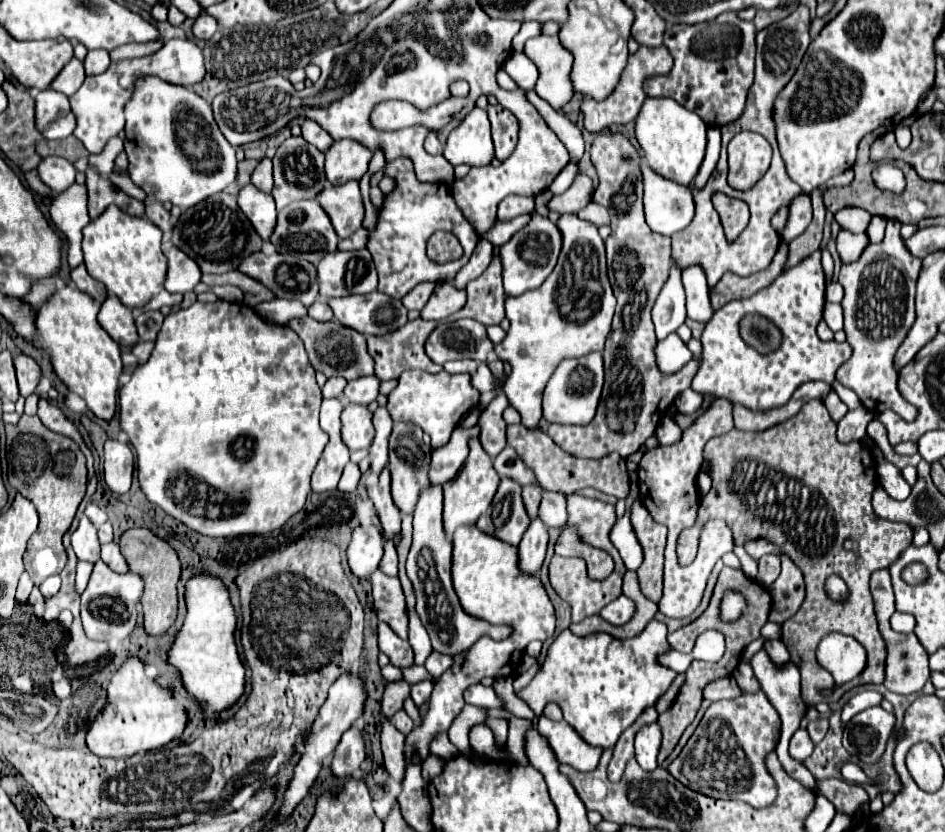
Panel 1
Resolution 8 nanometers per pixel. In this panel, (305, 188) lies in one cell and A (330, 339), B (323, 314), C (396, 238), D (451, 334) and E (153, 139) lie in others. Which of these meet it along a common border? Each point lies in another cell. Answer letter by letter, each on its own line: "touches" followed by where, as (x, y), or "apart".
A: apart
B: apart
C: apart
D: apart
E: apart

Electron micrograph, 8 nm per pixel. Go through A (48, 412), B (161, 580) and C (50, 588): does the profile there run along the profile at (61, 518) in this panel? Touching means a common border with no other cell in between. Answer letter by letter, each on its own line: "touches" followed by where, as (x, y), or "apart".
A: touches (56, 432)
B: apart
C: touches (48, 577)

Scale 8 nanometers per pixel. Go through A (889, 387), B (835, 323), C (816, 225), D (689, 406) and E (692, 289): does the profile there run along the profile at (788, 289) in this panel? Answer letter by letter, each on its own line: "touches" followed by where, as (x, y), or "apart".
A: touches (845, 360)
B: touches (823, 311)
C: touches (802, 260)
D: touches (696, 392)
E: touches (710, 318)

